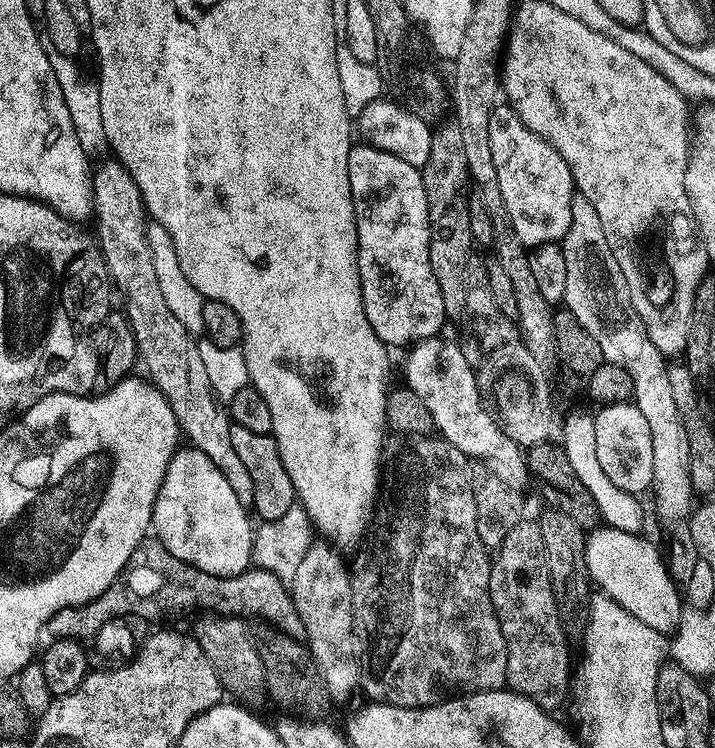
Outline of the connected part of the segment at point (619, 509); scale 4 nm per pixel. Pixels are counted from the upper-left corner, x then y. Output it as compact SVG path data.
M576 406L565 418L562 426L562 438L560 438L564 453L568 457L570 466L573 467L578 480L582 482L586 490L590 491L590 496L594 498L601 521L610 528L639 533L642 530L642 518L644 516L642 506L637 501L639 499L633 493L615 486L614 482L607 477L602 466L599 465L598 444L595 437L596 419L593 414L593 409Z

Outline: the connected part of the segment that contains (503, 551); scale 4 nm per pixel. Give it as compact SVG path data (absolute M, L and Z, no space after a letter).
M522 522L506 534L492 560L490 584L490 598L508 647L507 687L530 698L547 712L555 713L570 696L568 636L560 621L561 601L552 585L539 523Z

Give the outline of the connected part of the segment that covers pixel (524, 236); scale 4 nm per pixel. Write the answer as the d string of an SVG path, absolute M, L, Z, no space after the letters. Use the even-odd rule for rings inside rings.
M504 102L497 103L490 114L490 154L498 174L502 202L506 202L506 214L510 214L510 226L514 226L514 234L524 247L531 250L539 244L563 241L572 221L574 185L570 166L562 162L562 154L550 142L538 138Z

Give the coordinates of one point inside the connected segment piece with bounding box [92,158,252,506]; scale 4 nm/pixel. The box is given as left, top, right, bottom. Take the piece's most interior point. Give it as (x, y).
(169, 353)

